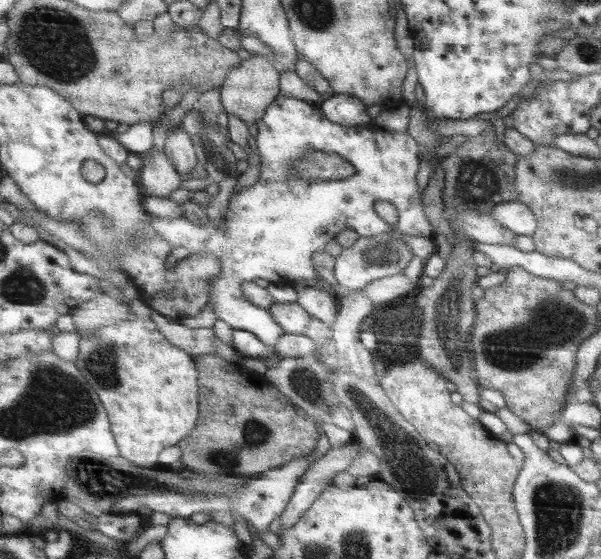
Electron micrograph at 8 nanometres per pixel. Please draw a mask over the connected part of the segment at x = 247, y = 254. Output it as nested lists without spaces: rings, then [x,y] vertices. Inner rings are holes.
[[[283,95],[279,96],[278,99],[271,104],[269,109],[267,109],[265,117],[259,121],[257,124],[258,134],[256,136],[255,141],[253,142],[253,147],[256,151],[258,151],[260,155],[260,160],[262,161],[262,169],[260,173],[259,180],[251,186],[247,186],[241,188],[239,191],[235,191],[231,194],[228,199],[227,208],[224,216],[223,227],[217,226],[217,224],[213,223],[195,223],[195,221],[191,221],[187,217],[179,217],[175,219],[169,219],[169,217],[158,217],[149,215],[149,222],[151,222],[151,226],[153,226],[153,230],[155,230],[155,236],[159,236],[159,238],[163,238],[163,240],[167,240],[173,248],[185,248],[189,252],[189,256],[193,257],[194,255],[214,255],[221,262],[220,274],[210,282],[210,307],[213,308],[214,313],[216,313],[217,318],[221,321],[224,321],[228,324],[233,330],[235,329],[244,329],[248,332],[253,332],[264,344],[268,346],[273,346],[277,348],[277,344],[279,338],[284,336],[286,331],[274,320],[271,313],[268,310],[260,308],[255,304],[252,304],[246,298],[245,292],[242,290],[242,285],[245,282],[256,281],[257,279],[264,279],[270,283],[283,283],[283,282],[299,282],[303,281],[319,281],[320,276],[315,269],[314,264],[314,255],[315,252],[324,251],[323,248],[331,242],[334,238],[337,238],[337,234],[341,234],[343,230],[347,230],[347,228],[351,228],[355,232],[357,232],[361,237],[362,236],[377,236],[381,233],[391,233],[393,230],[393,226],[389,224],[389,222],[385,222],[379,214],[377,214],[377,210],[375,210],[375,204],[379,202],[379,200],[386,200],[393,205],[396,206],[397,211],[399,213],[399,221],[397,227],[403,234],[409,234],[409,236],[420,236],[420,237],[433,237],[434,236],[434,228],[433,224],[429,222],[429,218],[427,218],[427,214],[425,214],[425,210],[423,210],[423,189],[419,193],[419,184],[417,184],[417,172],[419,172],[419,168],[421,168],[421,150],[422,146],[419,145],[419,142],[409,134],[409,132],[397,132],[397,131],[389,131],[379,126],[376,126],[374,123],[367,123],[366,125],[352,126],[348,127],[347,125],[337,124],[335,121],[329,120],[326,116],[326,113],[321,109],[321,105],[313,104],[310,101],[307,102],[305,100],[301,100],[299,98],[294,97],[283,97]],[[313,151],[323,151],[325,153],[335,153],[339,156],[343,156],[344,159],[353,163],[353,166],[356,168],[356,173],[353,176],[349,176],[349,178],[343,178],[343,180],[321,180],[319,182],[309,182],[307,178],[301,178],[301,172],[297,170],[297,161],[299,159],[303,159],[305,155],[311,156]]]

